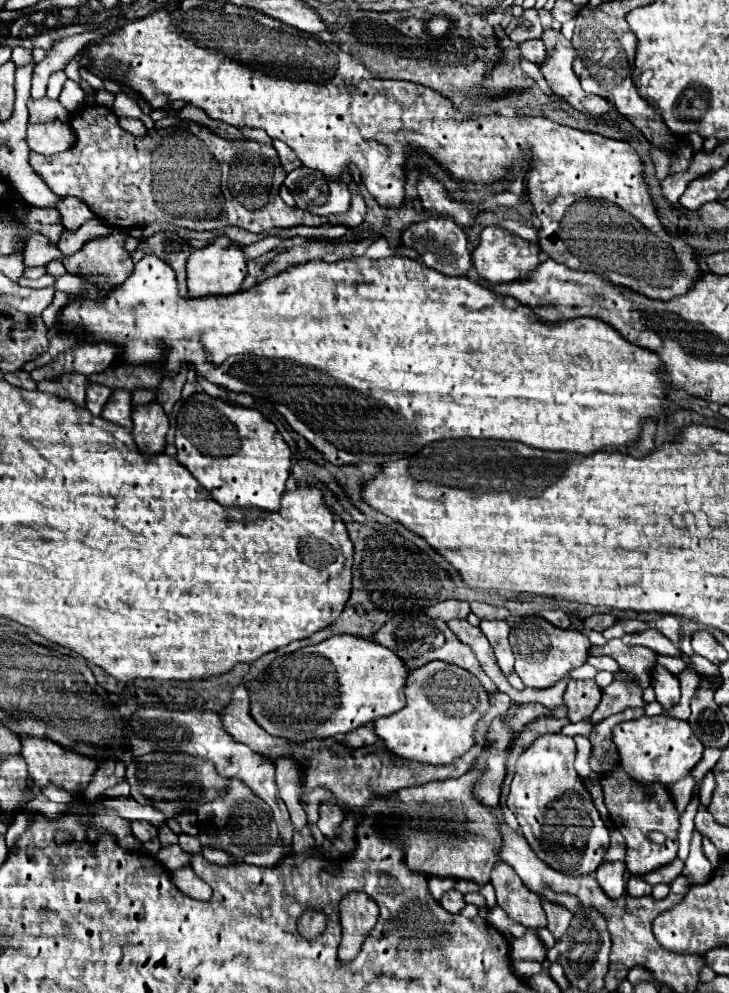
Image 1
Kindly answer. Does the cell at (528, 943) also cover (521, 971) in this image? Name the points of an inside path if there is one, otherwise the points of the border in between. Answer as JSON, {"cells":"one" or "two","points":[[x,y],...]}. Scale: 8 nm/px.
{"cells":"two","points":[[511,963],[515,963],[518,961],[533,961],[541,963],[546,961]]}

